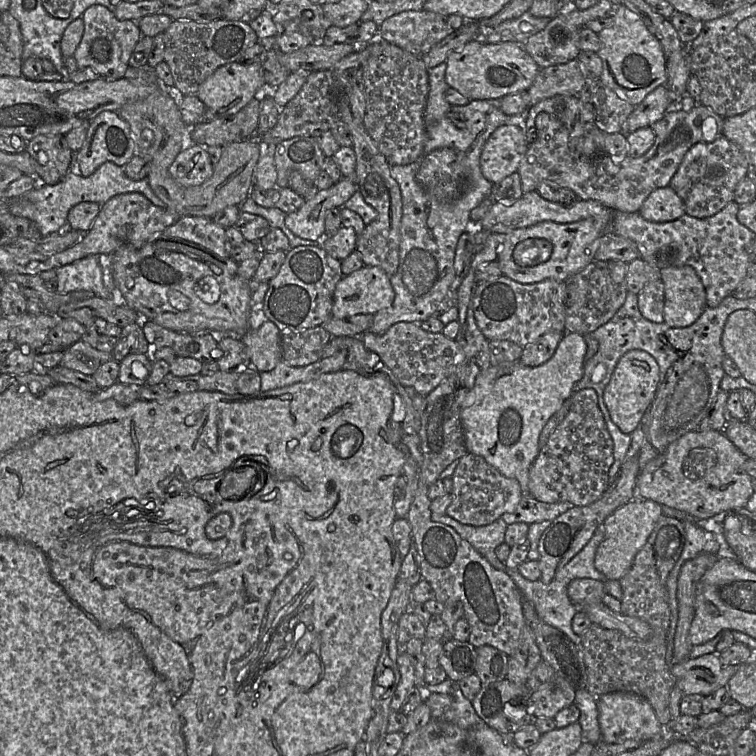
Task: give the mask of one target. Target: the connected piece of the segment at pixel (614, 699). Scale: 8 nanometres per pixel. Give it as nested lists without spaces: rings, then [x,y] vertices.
[[[613,692],[598,697],[598,721],[601,740],[606,743],[621,743],[630,739],[651,739],[662,735],[666,729],[647,699],[630,692]]]

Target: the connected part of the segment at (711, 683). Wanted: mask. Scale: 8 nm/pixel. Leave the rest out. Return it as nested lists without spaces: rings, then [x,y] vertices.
[[[717,653],[688,658],[670,666],[674,684],[685,695],[707,696],[722,686],[728,685],[739,666],[727,665]]]

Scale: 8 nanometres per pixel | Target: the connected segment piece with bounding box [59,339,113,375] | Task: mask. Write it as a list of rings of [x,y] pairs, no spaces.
[[[80,339],[66,349],[59,366],[92,375],[111,359],[112,353],[97,350]]]

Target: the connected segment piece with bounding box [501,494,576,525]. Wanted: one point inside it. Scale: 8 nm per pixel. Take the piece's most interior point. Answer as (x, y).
(530, 510)

